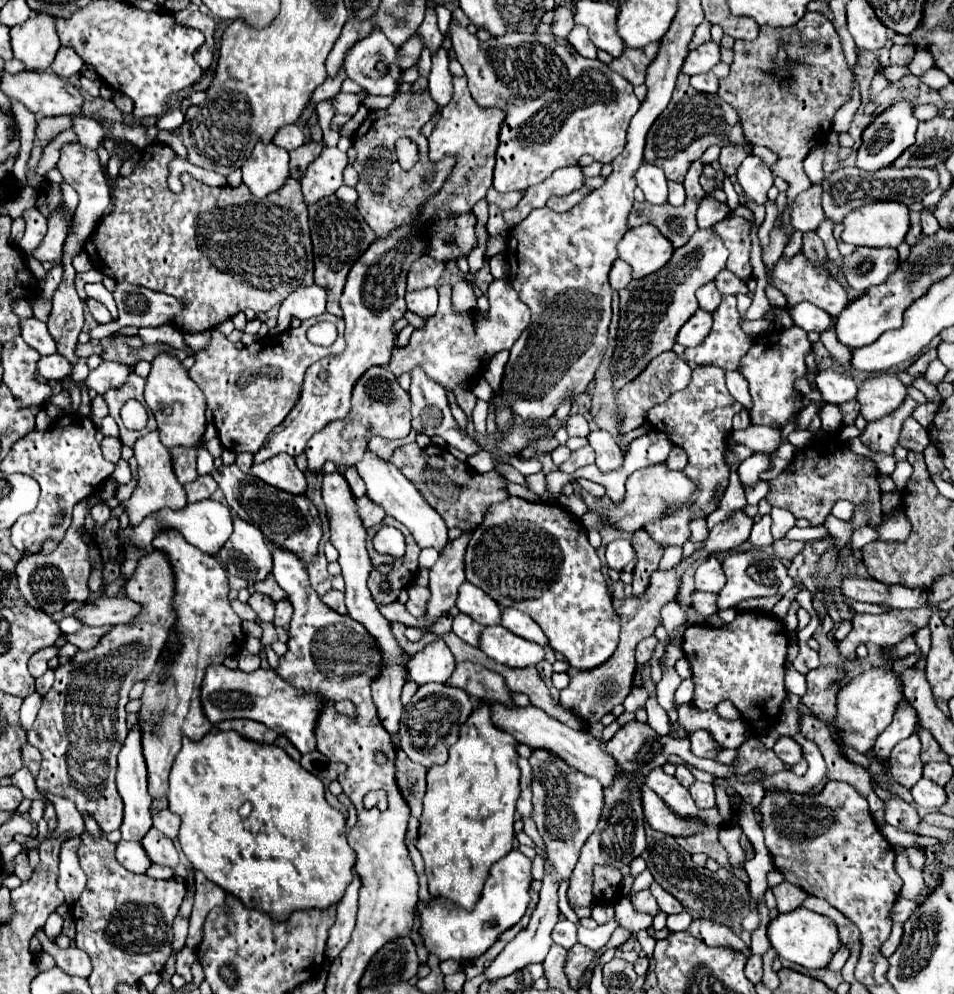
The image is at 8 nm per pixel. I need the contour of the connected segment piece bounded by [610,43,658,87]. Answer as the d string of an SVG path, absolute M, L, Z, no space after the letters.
M650 43L648 47L642 47L642 49L626 47L622 57L614 59L610 63L610 67L612 67L612 71L624 75L624 79L628 79L636 87L636 85L644 83L646 69L654 61L656 53L658 53L658 43Z

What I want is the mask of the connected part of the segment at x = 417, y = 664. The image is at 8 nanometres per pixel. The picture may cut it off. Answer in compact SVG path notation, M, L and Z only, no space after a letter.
M436 639L428 643L422 651L410 657L408 661L408 679L424 685L424 683L446 683L446 679L454 671L454 655L448 651L444 639Z

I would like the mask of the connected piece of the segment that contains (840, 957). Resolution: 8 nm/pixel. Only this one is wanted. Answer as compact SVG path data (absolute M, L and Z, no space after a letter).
M842 945L838 951L836 951L836 955L832 957L832 961L830 961L830 969L834 969L834 971L840 971L842 967L844 967L844 963L848 961L848 957L850 957L850 949L846 947L846 945Z

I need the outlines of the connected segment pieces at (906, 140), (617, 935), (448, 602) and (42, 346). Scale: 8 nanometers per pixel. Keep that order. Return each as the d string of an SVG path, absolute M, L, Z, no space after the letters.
M898 101L894 107L878 115L874 123L870 123L862 133L862 147L858 149L856 167L862 171L880 171L890 167L914 143L916 127L918 127L918 119L912 115L912 105Z
M617 928L611 935L608 943L604 947L596 951L595 957L597 955L603 954L604 952L611 948L617 948L618 946L622 945L630 936L631 936L630 932L619 930L619 928Z
M462 533L460 539L450 541L442 551L436 565L430 569L430 597L428 611L424 619L428 625L436 623L444 613L448 613L456 605L458 587L466 581L464 577L464 551L468 545L470 533Z
M30 317L30 319L22 319L20 325L22 325L22 339L32 349L36 349L40 355L52 355L52 353L56 353L56 343L54 343L54 339L48 333L46 323Z

